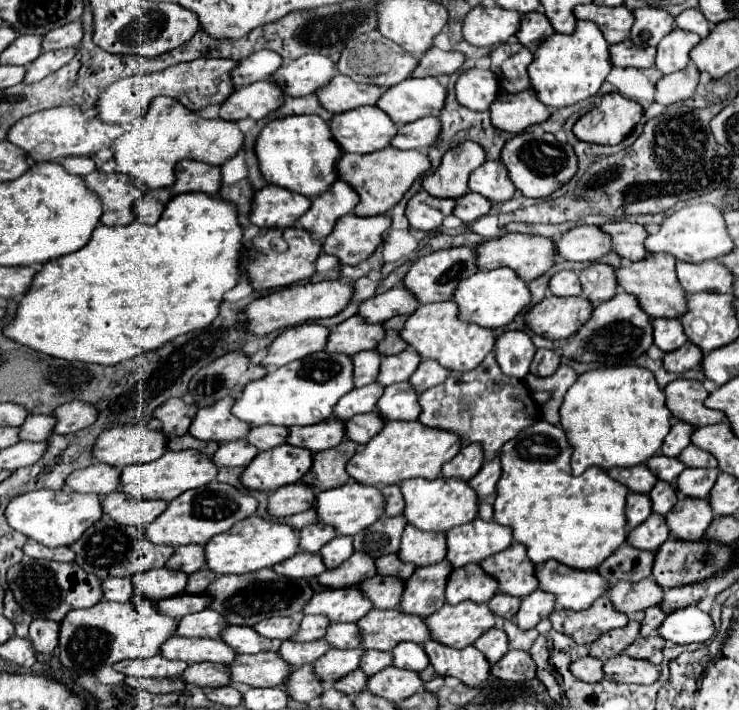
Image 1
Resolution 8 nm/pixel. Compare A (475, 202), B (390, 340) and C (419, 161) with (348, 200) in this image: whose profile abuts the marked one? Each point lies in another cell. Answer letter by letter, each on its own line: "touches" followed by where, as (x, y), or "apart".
A: apart
B: apart
C: touches (353, 189)

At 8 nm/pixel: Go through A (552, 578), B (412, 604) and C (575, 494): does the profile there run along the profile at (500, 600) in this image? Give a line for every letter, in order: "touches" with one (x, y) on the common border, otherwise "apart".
A: apart
B: apart
C: apart

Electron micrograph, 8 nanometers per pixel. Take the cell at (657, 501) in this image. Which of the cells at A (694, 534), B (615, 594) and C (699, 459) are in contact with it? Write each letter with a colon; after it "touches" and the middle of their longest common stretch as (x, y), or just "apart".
A: touches (672, 507)
B: apart
C: apart

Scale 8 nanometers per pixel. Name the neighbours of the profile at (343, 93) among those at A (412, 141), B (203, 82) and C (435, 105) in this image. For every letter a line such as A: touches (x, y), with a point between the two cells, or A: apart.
A: apart
B: apart
C: touches (380, 96)

